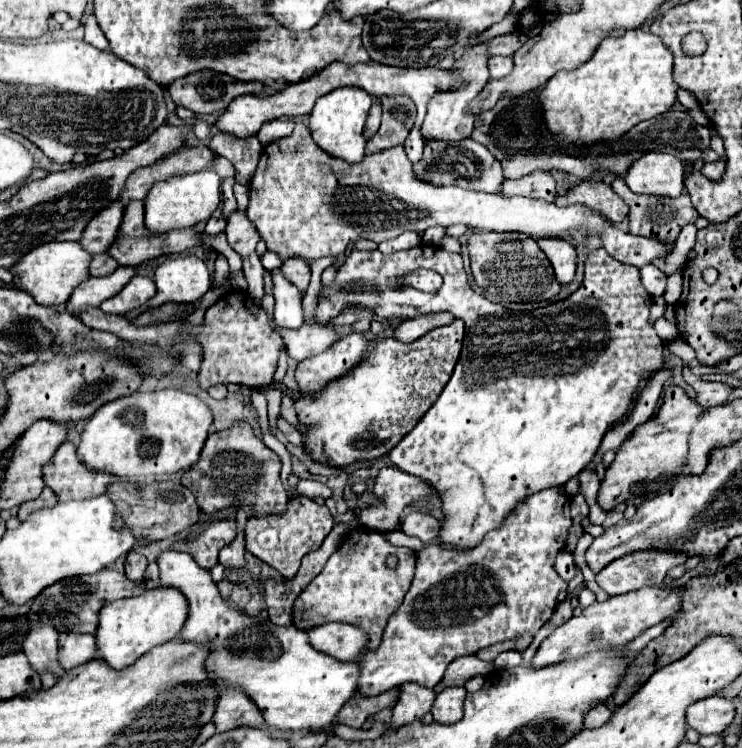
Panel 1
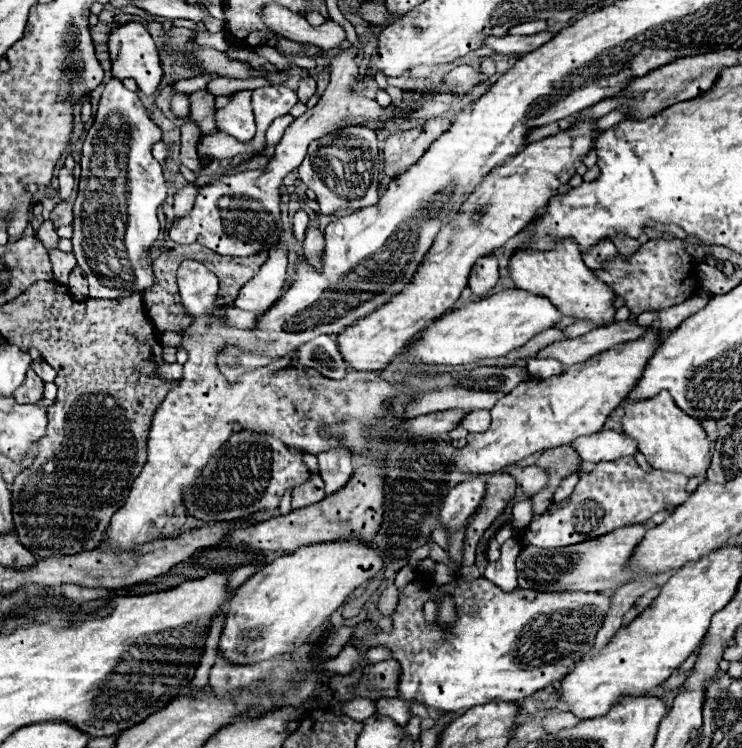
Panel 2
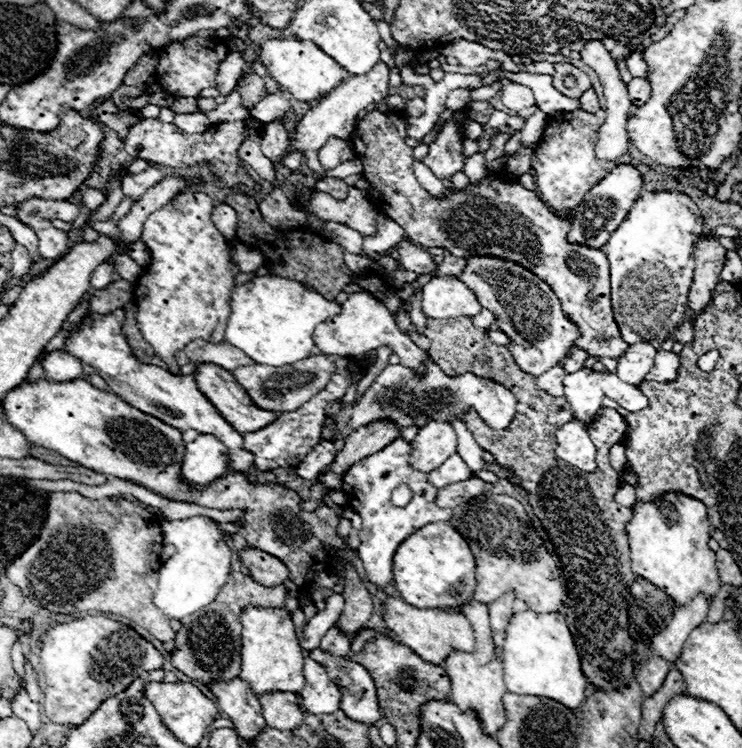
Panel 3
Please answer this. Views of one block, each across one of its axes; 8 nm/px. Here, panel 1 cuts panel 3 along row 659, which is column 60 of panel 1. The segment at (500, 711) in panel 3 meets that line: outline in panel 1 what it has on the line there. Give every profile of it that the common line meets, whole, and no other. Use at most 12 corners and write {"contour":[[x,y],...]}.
{"contour":[[64,442],[44,468],[62,502],[100,496],[112,474],[88,470]]}

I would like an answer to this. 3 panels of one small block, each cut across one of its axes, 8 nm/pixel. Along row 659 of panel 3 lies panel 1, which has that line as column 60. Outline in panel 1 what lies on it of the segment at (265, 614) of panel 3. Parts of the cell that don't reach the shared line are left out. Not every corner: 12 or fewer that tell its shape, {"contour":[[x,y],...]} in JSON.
{"contour":[[80,242],[28,252],[16,286],[58,306],[88,280],[92,256]]}

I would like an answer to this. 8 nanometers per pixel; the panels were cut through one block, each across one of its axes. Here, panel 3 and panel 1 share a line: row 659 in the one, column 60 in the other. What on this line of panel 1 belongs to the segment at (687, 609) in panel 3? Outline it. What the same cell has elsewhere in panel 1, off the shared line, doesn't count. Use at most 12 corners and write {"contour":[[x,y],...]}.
{"contour":[[32,626],[24,654],[38,674],[66,674],[58,662],[58,632]]}

